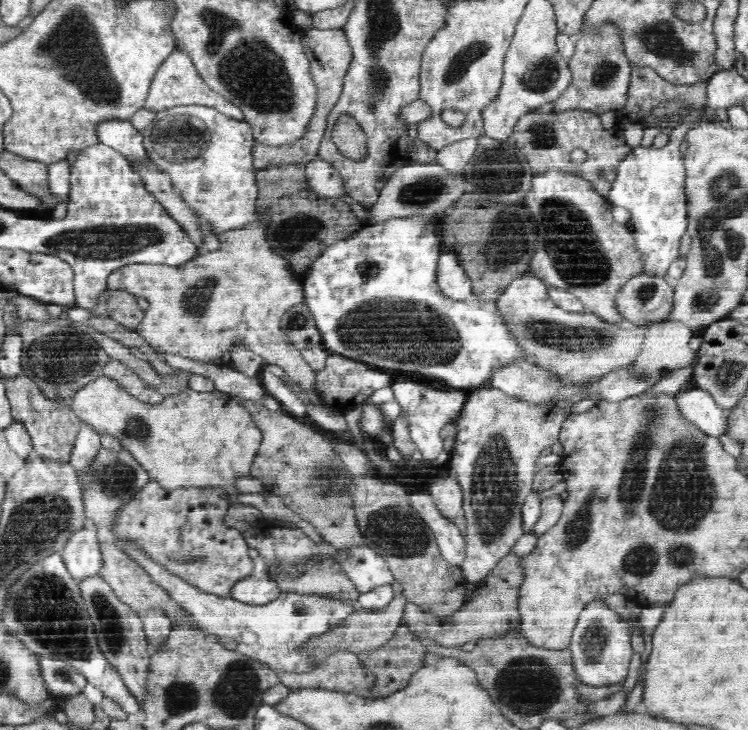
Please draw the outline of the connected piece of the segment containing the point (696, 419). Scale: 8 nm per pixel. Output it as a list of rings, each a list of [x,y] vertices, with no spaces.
[[[692,389],[681,394],[677,399],[679,407],[685,414],[685,419],[697,424],[704,433],[722,438],[730,432],[731,409],[722,408],[707,390]]]

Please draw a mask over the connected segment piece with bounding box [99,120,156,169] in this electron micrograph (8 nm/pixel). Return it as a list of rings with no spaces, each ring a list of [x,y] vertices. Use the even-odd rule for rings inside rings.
[[[113,120],[102,124],[99,128],[100,143],[107,144],[128,159],[129,166],[154,166],[143,143],[142,130],[138,130],[131,121]]]

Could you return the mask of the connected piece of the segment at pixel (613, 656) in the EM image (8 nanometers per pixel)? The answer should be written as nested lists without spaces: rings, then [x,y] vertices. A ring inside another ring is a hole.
[[[598,594],[584,604],[571,637],[569,646],[574,660],[574,671],[577,679],[584,683],[612,684],[622,681],[627,676],[627,669],[636,650],[632,644],[632,635],[653,635],[664,612],[662,604],[643,606],[637,621],[628,622],[622,618],[622,614],[610,609],[607,598],[608,596]]]

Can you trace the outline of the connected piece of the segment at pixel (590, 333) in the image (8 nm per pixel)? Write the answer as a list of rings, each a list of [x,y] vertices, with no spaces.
[[[530,272],[512,279],[496,298],[494,309],[500,314],[498,317],[504,321],[514,344],[522,351],[522,359],[544,369],[560,387],[572,387],[576,391],[597,383],[611,370],[632,365],[646,332],[646,326],[618,327],[592,313],[562,310],[550,299],[549,286]]]

